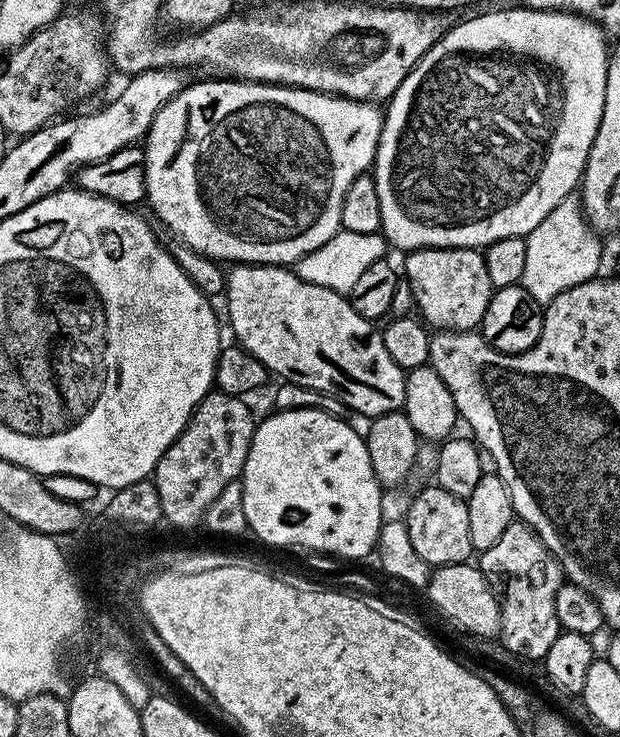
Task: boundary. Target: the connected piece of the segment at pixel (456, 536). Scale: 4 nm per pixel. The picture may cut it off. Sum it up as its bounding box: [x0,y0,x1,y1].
[406,486,473,568]

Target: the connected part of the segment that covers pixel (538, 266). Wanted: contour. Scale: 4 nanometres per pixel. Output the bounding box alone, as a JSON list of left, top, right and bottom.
[520,195,604,306]

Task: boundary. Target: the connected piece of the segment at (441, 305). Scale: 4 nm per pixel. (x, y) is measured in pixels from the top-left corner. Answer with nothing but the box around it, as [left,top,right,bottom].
[402,248,494,332]

